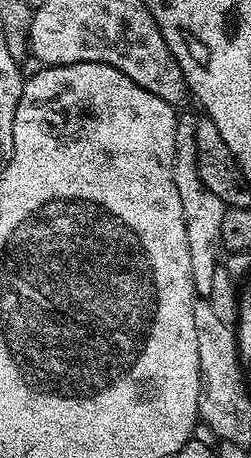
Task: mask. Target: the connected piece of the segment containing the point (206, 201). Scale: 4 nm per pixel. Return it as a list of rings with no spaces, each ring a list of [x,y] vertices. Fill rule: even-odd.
[[[178,115],[175,123],[175,183],[177,193],[181,196],[181,208],[185,212],[185,236],[189,236],[189,268],[193,272],[195,293],[200,299],[206,300],[213,289],[213,272],[221,264],[224,253],[221,244],[221,216],[224,205],[201,180],[197,172],[197,144],[195,143],[196,115]]]

